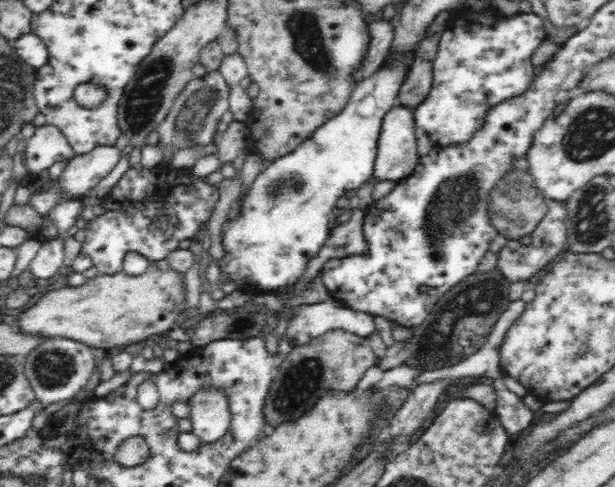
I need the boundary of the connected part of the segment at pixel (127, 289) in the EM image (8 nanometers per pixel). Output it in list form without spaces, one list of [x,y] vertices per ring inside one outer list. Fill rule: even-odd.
[[[166,259],[153,261],[149,268],[139,276],[129,276],[127,273],[99,275],[88,279],[85,284],[76,287],[64,287],[61,290],[47,292],[39,302],[21,314],[17,322],[17,331],[35,337],[65,337],[89,345],[101,355],[102,351],[113,348],[131,348],[136,350],[143,344],[143,338],[150,340],[153,334],[161,335],[169,332],[177,316],[186,305],[185,286],[181,282],[179,271],[173,271]]]

